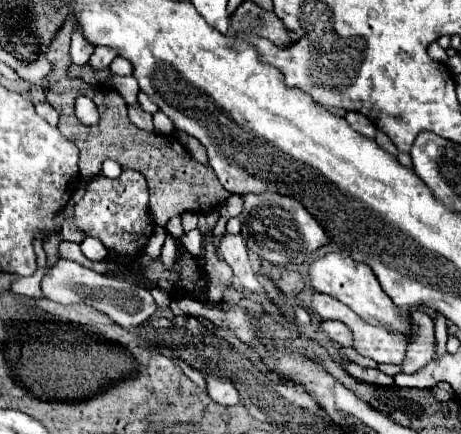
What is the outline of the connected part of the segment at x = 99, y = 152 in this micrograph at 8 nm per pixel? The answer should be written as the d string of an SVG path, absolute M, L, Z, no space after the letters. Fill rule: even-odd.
M68 16L68 20L60 26L56 36L52 38L44 58L54 66L48 74L48 102L50 106L60 114L58 130L70 138L78 150L80 150L80 174L84 178L98 176L102 170L102 162L106 158L116 160L122 170L136 170L140 172L148 182L150 192L150 210L156 218L158 226L166 226L166 222L172 216L180 216L186 210L192 210L196 214L204 214L210 208L216 208L224 200L224 188L220 186L214 170L210 166L204 166L196 162L190 152L178 142L174 136L162 136L162 134L150 134L140 128L136 128L132 122L128 122L128 104L124 98L108 86L90 86L80 78L70 78L70 36L72 32L80 28L78 20L74 16ZM78 96L88 96L94 100L100 120L96 126L84 126L74 118L74 102Z

